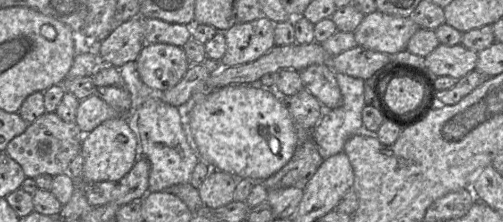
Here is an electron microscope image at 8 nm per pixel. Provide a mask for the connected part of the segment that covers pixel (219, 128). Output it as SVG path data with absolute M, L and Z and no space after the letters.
M231 84L214 90L194 106L190 126L201 154L215 165L217 170L242 179L268 178L291 159L297 147L295 124L286 102L268 91L251 87L249 84Z

